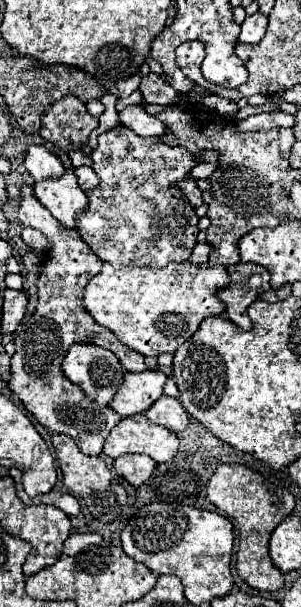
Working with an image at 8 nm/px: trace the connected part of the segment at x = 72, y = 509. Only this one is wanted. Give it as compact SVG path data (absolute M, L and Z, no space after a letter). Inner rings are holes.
M49 491L45 495L41 495L39 499L43 505L53 505L59 507L61 511L65 511L69 517L75 517L79 513L79 501L77 497L73 497L71 493L61 493L61 491Z

